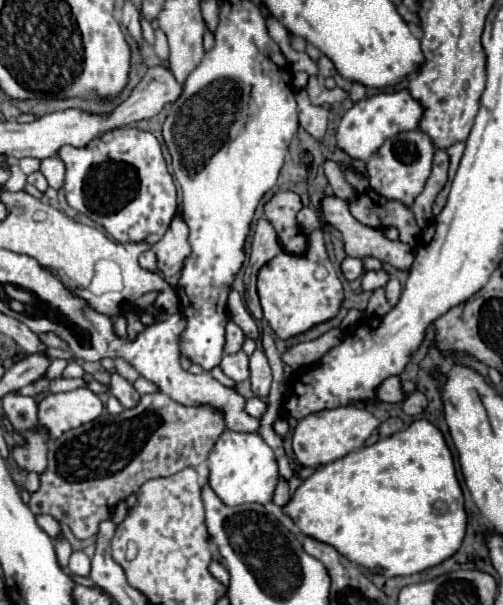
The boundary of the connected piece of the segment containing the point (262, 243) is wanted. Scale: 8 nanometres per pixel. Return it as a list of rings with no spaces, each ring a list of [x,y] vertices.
[[[264,217],[258,219],[256,229],[254,229],[254,237],[252,237],[250,259],[248,259],[248,265],[244,269],[244,285],[246,285],[244,301],[246,301],[250,315],[256,321],[262,321],[262,309],[260,309],[260,301],[256,295],[256,273],[264,263],[268,263],[280,251],[282,251],[282,247],[280,247],[276,229],[268,223],[268,219],[264,219]]]

